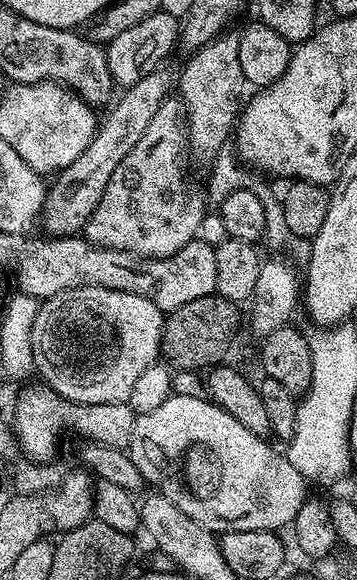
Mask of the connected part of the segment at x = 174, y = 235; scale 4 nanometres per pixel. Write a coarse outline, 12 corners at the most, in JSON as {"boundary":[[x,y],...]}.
{"boundary":[[163,101],[85,227],[92,246],[168,258],[204,203],[183,183],[185,115]]}

